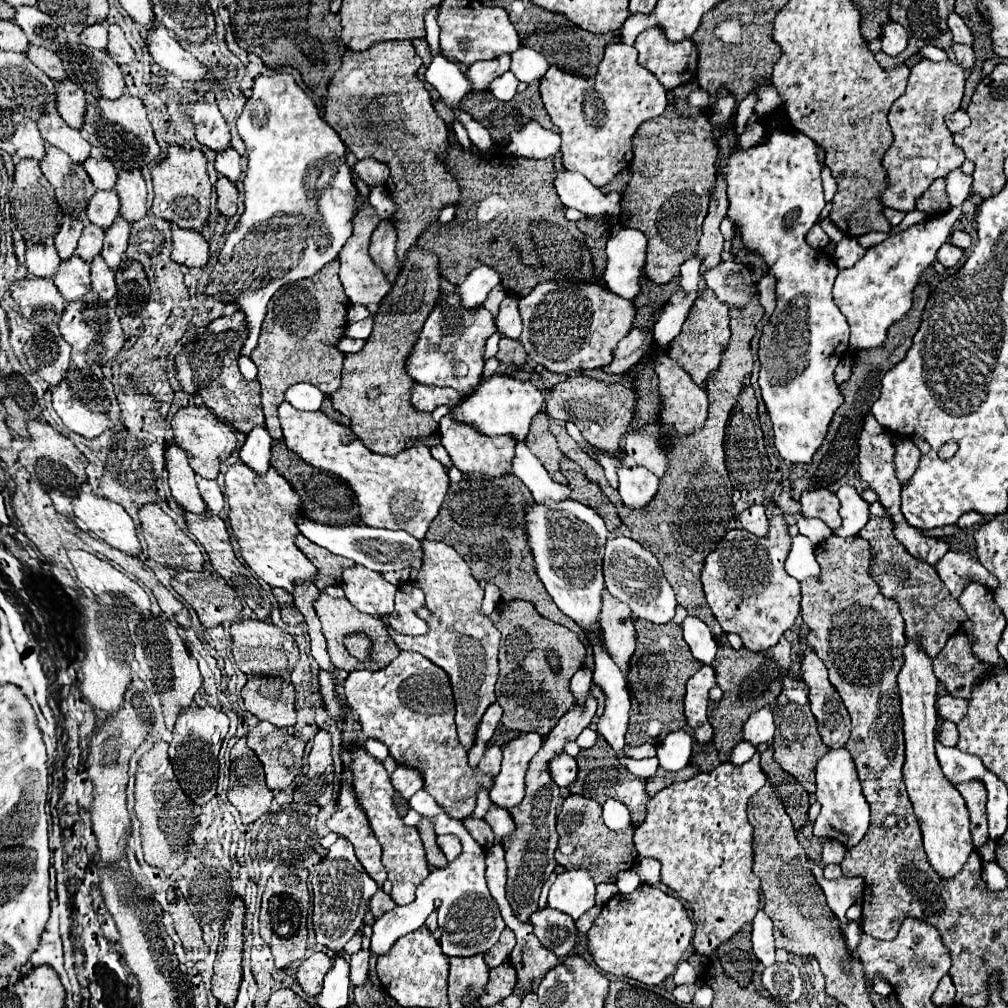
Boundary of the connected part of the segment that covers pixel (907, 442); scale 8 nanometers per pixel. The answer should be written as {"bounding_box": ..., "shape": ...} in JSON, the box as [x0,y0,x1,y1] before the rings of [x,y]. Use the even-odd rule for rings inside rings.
{"bounding_box":[893,436,921,482],"shape":[[[895,436],[895,438],[893,438],[893,444],[895,444],[895,448],[897,448],[897,454],[895,454],[897,478],[899,478],[901,482],[905,482],[905,480],[909,480],[909,476],[913,476],[913,472],[917,470],[921,452],[919,452],[919,448],[913,444],[911,438]]]}

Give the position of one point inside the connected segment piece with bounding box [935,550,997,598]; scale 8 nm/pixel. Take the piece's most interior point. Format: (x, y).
(955, 569)

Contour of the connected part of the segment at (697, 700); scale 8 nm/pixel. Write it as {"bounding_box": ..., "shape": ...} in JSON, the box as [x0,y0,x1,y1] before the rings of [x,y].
{"bounding_box":[685,666,715,744],"shape":[[[703,666],[687,680],[685,694],[685,716],[693,728],[693,736],[699,744],[709,744],[713,740],[713,728],[707,720],[709,690],[715,686],[715,672],[711,666]]]}

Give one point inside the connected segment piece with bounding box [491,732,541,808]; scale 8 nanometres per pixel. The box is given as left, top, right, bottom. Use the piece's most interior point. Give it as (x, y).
(509, 789)

